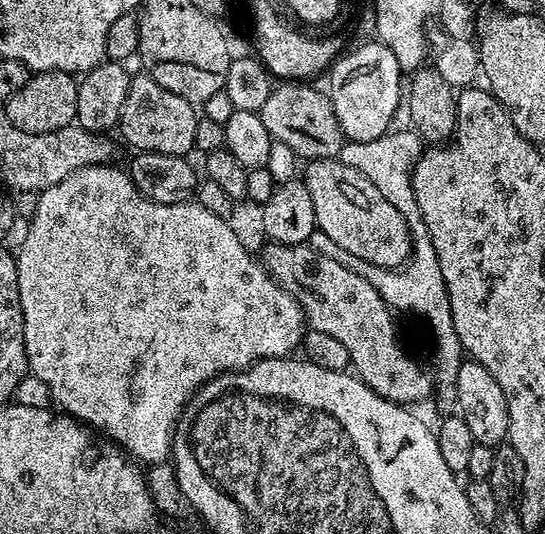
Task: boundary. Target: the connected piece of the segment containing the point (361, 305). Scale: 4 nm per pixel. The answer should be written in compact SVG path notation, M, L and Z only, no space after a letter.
M268 243L265 246L262 264L268 270L268 274L276 280L277 285L281 285L300 304L308 329L317 329L323 331L325 335L334 335L334 339L340 340L346 346L346 351L350 351L351 368L355 376L359 377L364 384L369 385L379 397L384 397L395 405L412 407L415 406L415 401L424 401L431 395L432 385L434 386L433 374L427 373L404 350L404 345L396 334L396 321L392 318L393 310L384 302L382 295L378 295L378 291L370 287L368 280L356 273L355 268L348 266L347 269L342 262L336 261L335 256L322 255L319 248L308 243L303 245Z

